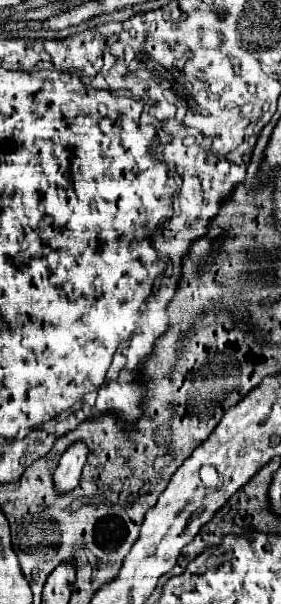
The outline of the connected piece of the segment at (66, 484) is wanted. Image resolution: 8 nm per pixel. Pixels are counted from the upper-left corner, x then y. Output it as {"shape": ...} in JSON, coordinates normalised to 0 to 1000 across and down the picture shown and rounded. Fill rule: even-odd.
{"shape":[[[260,732],[260,738],[246,738],[246,745],[217,755],[210,772],[189,785],[189,795],[210,815],[246,815],[281,801],[281,788],[302,765],[310,765],[302,732]]]}

